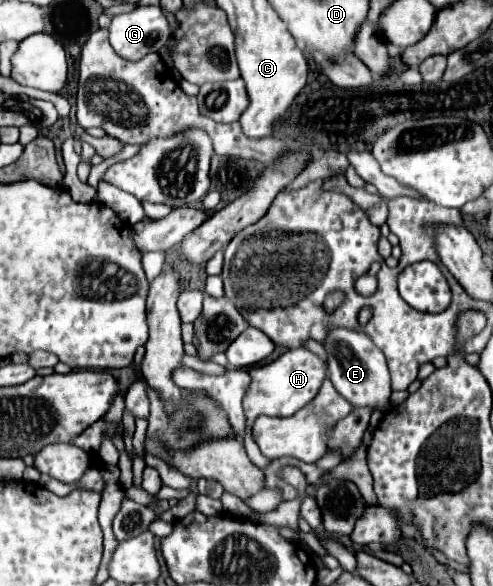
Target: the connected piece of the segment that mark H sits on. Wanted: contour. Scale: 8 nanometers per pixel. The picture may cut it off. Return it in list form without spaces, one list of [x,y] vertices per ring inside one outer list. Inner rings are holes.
[[[296,348],[296,350],[288,350],[286,354],[282,354],[280,358],[276,358],[274,362],[270,362],[266,366],[250,368],[248,374],[252,376],[252,384],[248,386],[248,394],[244,396],[246,433],[243,442],[252,462],[259,468],[263,468],[270,463],[270,460],[262,455],[252,438],[251,429],[256,416],[260,416],[260,414],[292,416],[294,412],[298,412],[304,404],[308,404],[318,394],[320,384],[326,378],[326,368],[324,368],[322,360],[316,354],[312,354],[308,348]]]

